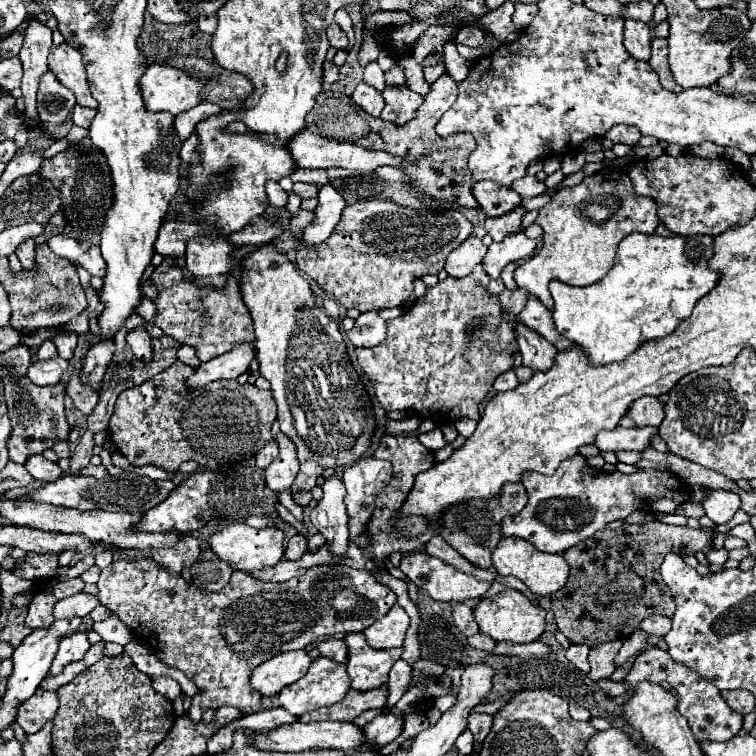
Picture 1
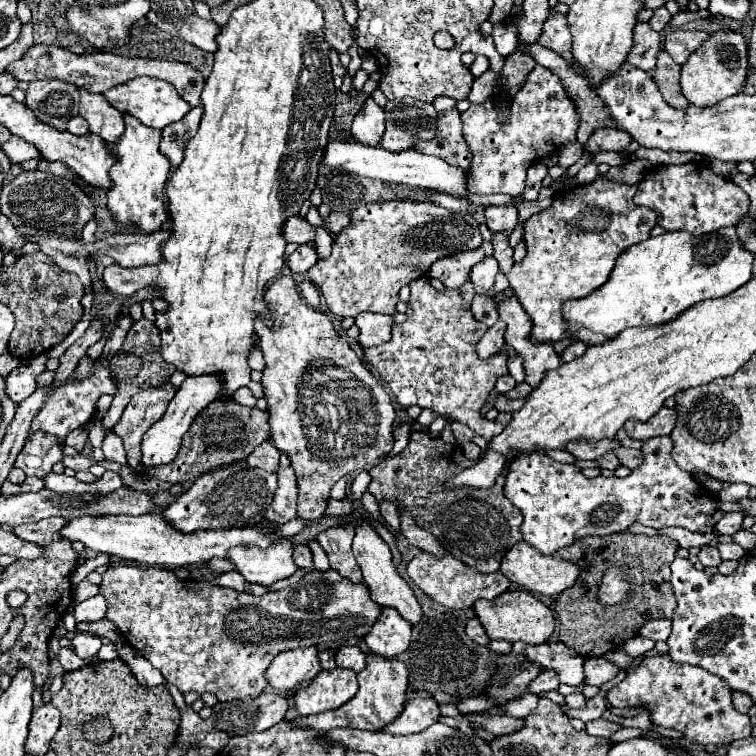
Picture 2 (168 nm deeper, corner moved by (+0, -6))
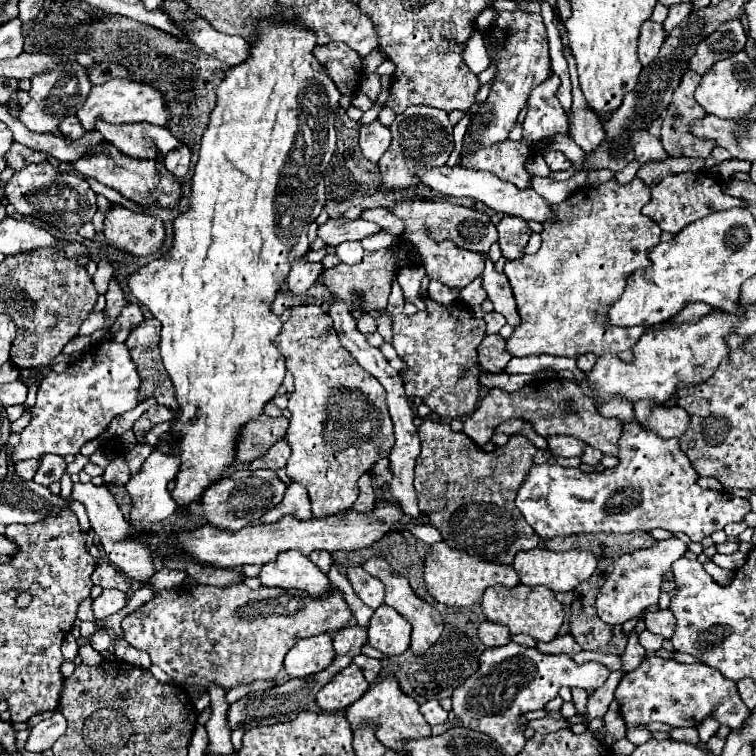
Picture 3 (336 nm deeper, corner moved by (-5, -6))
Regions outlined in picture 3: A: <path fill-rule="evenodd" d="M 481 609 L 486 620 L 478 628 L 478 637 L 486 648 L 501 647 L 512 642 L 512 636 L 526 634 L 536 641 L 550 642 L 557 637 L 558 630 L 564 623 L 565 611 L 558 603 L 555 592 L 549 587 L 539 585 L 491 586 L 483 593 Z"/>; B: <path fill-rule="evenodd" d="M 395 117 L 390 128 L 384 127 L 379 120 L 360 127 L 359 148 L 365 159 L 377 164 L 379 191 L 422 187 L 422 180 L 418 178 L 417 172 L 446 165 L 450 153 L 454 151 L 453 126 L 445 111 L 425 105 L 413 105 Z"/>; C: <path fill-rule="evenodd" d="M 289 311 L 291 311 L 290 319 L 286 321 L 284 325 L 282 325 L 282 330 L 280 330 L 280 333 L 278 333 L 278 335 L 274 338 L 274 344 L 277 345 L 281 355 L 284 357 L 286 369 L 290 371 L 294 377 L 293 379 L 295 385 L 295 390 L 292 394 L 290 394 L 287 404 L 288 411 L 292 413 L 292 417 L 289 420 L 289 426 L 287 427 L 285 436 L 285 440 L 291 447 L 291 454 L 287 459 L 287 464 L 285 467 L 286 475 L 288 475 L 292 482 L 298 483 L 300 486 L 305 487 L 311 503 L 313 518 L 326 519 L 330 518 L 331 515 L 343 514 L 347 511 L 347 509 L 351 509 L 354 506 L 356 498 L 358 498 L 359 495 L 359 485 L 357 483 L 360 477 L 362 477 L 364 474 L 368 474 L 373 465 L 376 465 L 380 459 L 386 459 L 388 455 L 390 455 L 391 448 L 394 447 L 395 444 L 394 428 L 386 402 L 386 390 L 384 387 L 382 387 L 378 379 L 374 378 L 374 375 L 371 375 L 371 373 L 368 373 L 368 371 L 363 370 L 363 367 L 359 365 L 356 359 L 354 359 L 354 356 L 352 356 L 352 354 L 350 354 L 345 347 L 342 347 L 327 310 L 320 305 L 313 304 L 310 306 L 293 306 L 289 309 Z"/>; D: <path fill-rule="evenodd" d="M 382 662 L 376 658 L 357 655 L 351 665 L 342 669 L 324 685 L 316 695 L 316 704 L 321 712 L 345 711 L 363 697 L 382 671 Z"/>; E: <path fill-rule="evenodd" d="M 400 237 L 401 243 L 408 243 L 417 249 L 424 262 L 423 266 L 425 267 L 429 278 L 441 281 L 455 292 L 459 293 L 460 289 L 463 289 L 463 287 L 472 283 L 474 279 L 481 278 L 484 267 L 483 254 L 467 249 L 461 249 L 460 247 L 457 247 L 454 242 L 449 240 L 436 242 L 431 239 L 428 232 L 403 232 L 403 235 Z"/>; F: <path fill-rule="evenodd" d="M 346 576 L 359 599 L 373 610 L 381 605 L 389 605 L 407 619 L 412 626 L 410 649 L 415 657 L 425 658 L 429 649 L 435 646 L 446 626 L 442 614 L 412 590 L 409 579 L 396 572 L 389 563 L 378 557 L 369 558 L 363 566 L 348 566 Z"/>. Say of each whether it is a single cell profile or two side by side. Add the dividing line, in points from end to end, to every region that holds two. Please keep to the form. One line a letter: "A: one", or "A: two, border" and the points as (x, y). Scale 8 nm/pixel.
A: two, border (486, 620), (503, 624), (512, 635)
B: two, border (389, 128), (391, 141), (377, 163)
C: one
D: two, border (353, 661), (362, 671), (363, 676), (372, 684)
E: one
F: two, border (363, 566), (384, 587), (385, 603)

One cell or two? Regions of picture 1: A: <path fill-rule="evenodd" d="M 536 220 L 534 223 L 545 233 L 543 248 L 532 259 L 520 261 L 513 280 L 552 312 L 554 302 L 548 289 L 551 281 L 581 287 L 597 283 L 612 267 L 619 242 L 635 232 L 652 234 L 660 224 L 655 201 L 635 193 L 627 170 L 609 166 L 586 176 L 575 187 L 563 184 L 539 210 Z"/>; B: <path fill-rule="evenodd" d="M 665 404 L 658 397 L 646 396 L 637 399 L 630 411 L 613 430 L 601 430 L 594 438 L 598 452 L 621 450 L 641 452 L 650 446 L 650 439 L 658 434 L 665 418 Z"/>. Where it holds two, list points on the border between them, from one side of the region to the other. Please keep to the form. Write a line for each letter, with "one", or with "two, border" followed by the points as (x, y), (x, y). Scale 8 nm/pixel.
A: one
B: two, border (620, 426), (644, 427), (647, 425), (657, 428)

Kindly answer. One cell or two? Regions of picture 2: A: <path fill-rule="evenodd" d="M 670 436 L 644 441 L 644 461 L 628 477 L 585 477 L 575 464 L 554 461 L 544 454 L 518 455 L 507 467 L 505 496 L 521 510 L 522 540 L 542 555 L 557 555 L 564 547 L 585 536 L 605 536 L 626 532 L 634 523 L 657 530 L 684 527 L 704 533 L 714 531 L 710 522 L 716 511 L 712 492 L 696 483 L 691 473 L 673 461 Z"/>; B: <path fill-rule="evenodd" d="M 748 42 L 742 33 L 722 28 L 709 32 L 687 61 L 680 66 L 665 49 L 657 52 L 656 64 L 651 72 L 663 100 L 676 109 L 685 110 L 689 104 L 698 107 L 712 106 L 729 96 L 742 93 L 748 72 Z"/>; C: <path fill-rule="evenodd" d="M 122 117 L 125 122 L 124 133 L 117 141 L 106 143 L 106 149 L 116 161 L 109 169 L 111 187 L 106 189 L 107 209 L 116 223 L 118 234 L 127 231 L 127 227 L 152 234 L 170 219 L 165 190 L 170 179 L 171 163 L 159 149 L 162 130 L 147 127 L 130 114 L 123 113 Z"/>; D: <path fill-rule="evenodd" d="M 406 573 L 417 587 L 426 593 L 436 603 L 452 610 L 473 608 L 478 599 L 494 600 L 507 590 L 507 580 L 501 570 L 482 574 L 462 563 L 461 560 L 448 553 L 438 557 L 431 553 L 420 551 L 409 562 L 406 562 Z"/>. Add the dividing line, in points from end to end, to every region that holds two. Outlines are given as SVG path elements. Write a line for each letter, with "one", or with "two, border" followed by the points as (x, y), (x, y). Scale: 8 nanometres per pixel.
A: one
B: two, border (680, 66), (680, 89), (690, 103)
C: one
D: one

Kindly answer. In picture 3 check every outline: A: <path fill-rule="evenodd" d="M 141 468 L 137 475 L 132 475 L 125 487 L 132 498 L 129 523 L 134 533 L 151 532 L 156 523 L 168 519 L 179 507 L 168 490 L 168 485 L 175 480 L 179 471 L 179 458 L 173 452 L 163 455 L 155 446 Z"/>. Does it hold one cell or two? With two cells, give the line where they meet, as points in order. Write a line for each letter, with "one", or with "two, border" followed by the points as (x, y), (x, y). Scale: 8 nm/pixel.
A: one

